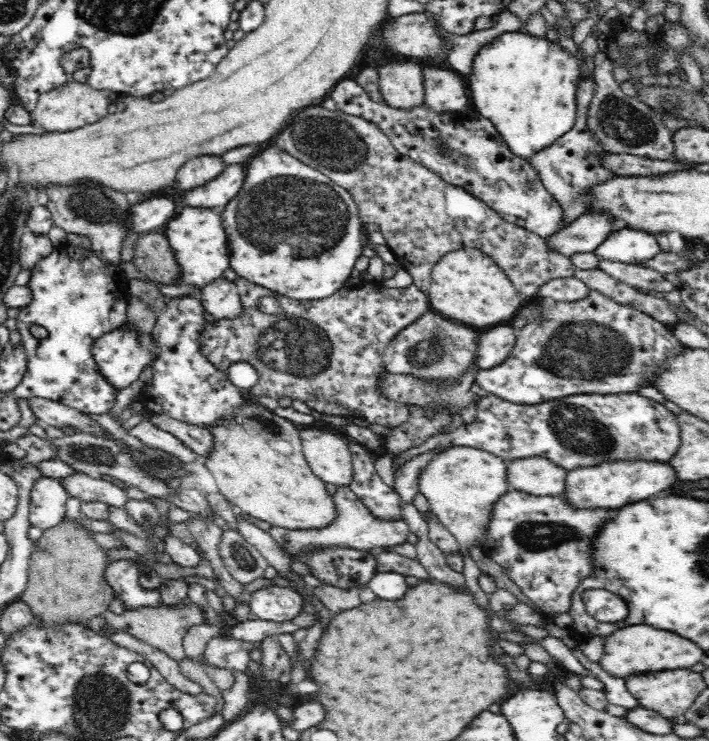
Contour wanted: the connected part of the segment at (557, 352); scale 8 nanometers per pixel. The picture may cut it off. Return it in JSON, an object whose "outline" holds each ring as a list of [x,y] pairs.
{"outline":[[[588,288],[587,293],[581,299],[575,301],[552,301],[551,299],[543,298],[538,299],[537,302],[539,303],[539,313],[533,319],[526,321],[517,330],[516,342],[510,356],[507,356],[507,359],[502,364],[497,364],[495,367],[478,369],[475,378],[476,388],[482,388],[489,393],[496,393],[496,395],[518,404],[538,404],[556,397],[575,395],[576,393],[606,395],[619,392],[638,392],[644,386],[656,387],[656,382],[658,382],[656,378],[660,374],[664,374],[664,370],[666,370],[664,366],[668,364],[668,360],[672,360],[672,358],[676,358],[676,356],[686,352],[687,347],[674,336],[674,322],[662,323],[662,321],[656,320],[652,315],[640,311],[640,308],[636,307],[636,305],[620,303],[620,301],[600,293],[598,289]]]}

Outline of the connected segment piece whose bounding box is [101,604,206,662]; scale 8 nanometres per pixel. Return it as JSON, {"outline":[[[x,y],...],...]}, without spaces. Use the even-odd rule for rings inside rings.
{"outline":[[[183,604],[177,606],[140,606],[134,610],[126,610],[124,614],[114,614],[112,610],[106,610],[101,617],[106,624],[117,630],[123,630],[129,635],[142,640],[152,647],[164,651],[169,657],[177,662],[186,658],[183,649],[183,636],[187,629],[194,625],[202,625],[206,622],[206,612],[200,604]]]}

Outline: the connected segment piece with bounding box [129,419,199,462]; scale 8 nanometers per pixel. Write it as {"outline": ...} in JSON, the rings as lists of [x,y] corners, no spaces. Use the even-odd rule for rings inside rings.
{"outline":[[[150,420],[140,421],[129,430],[129,433],[138,438],[144,445],[162,448],[172,455],[178,455],[182,461],[191,462],[198,458],[198,453],[182,442],[180,437],[158,428]]]}

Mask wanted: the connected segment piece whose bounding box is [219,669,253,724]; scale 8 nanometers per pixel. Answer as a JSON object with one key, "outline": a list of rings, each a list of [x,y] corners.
{"outline":[[[232,669],[231,675],[233,676],[233,683],[229,687],[220,690],[225,702],[224,707],[219,712],[226,724],[239,719],[242,712],[246,712],[248,702],[249,704],[253,703],[245,691],[250,682],[253,682],[252,674]]]}

